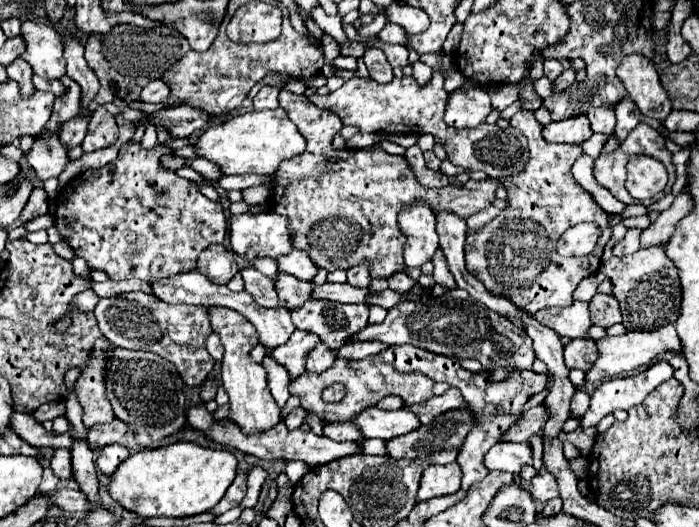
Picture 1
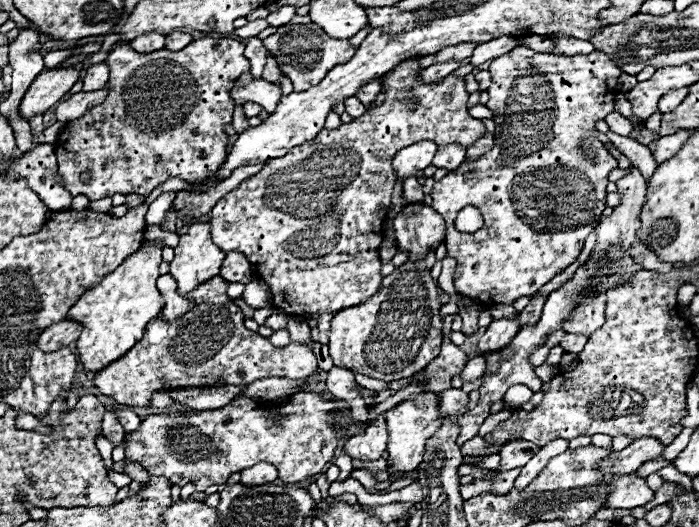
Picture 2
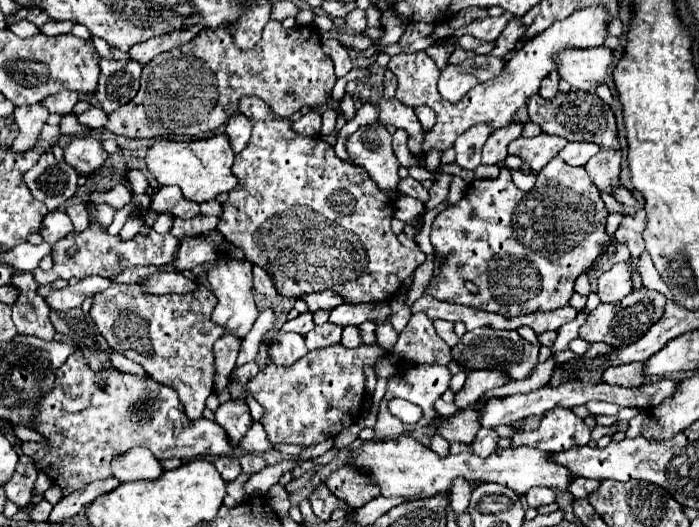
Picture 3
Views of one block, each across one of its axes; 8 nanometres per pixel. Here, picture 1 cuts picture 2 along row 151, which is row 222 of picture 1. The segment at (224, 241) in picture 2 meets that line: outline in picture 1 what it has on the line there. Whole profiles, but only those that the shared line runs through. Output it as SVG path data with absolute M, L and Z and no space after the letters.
M282 90L280 96L280 106L288 112L288 118L298 126L300 134L306 138L308 146L302 156L296 156L288 162L284 162L284 168L276 172L276 186L274 186L274 198L270 202L270 210L276 214L284 214L290 218L292 224L292 240L298 250L306 250L312 260L316 260L318 268L324 268L328 272L336 268L352 268L358 264L366 264L370 270L370 276L382 276L388 278L392 272L404 270L404 244L406 236L400 230L398 216L404 208L422 202L432 208L432 212L452 212L458 214L460 218L470 218L472 214L488 208L494 198L496 190L502 186L498 178L486 178L486 180L468 180L460 186L446 184L444 188L426 188L418 182L412 166L404 156L394 156L384 152L382 148L376 150L334 150L332 148L332 138L336 130L340 130L340 118L334 112L320 110L316 108L306 96L292 94L288 90Z

